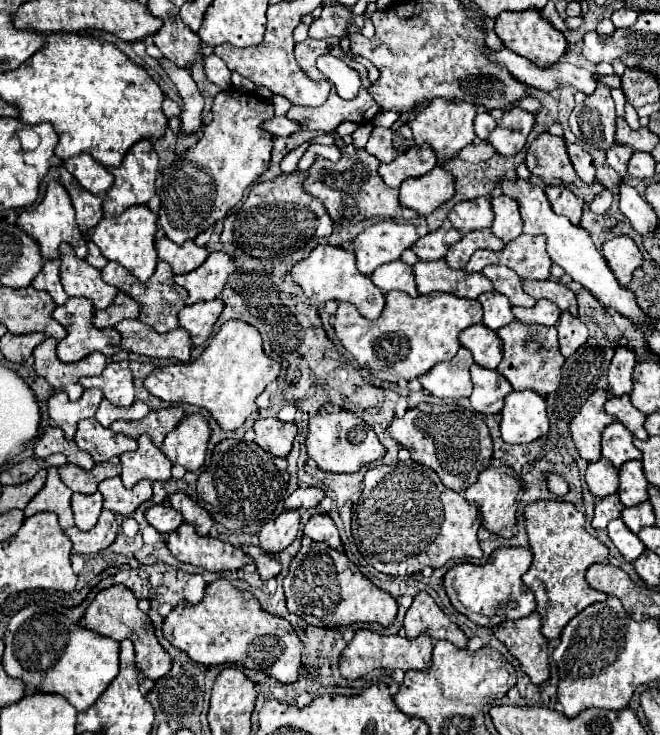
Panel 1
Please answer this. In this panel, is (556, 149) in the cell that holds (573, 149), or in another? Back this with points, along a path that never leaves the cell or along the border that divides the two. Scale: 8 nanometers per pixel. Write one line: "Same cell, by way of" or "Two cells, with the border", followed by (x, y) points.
Two cells, with the border (566, 141), (568, 156), (570, 156), (570, 160), (582, 182), (593, 184), (596, 181)

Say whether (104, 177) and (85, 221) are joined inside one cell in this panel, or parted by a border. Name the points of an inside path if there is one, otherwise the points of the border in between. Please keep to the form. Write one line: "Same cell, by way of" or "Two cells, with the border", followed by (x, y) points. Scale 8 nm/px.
Two cells, with the border (63, 165), (76, 178), (82, 188), (85, 188), (92, 194), (105, 195)

